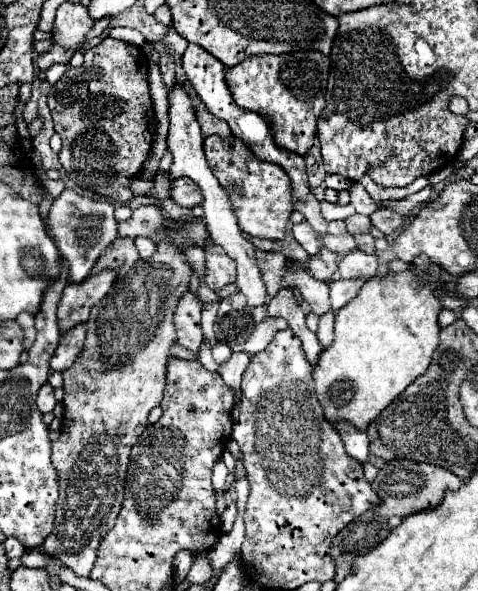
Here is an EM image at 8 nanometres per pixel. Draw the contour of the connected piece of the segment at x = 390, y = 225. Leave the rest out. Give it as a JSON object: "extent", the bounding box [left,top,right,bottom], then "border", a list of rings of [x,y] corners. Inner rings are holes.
{"extent":[370,208,405,235],"border":[[[381,208],[370,216],[372,224],[385,235],[389,235],[399,228],[405,221],[403,218],[389,208]]]}

